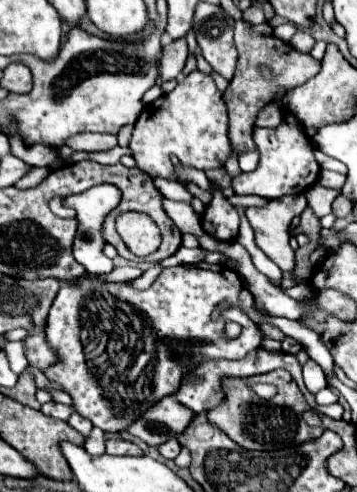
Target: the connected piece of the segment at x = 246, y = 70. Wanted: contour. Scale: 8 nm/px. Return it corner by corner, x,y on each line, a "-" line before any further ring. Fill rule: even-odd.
237,21
237,25
235,25
235,45
237,45
237,51
239,51
239,61
237,61
233,81
229,83
229,87
223,93
223,99
225,99
227,109
229,109
229,139
231,139
233,151
237,155
241,155
241,153
247,153
247,151
255,149
255,143
251,139
253,123
255,123
257,111
273,99
275,89
277,87
293,89
293,87
305,83
307,79
311,79
319,73
321,65
311,55
295,51
285,41
279,41
275,37
261,37
261,35
249,33
247,25
243,21
-
259,65
271,67
271,71
275,75
275,81
263,79
257,71

